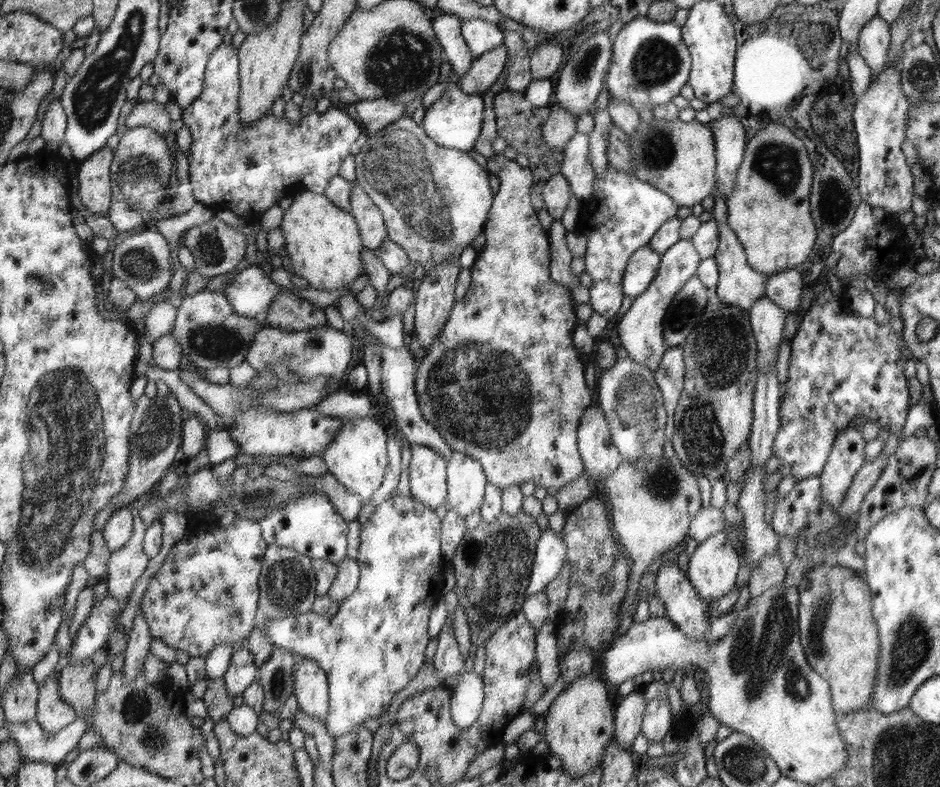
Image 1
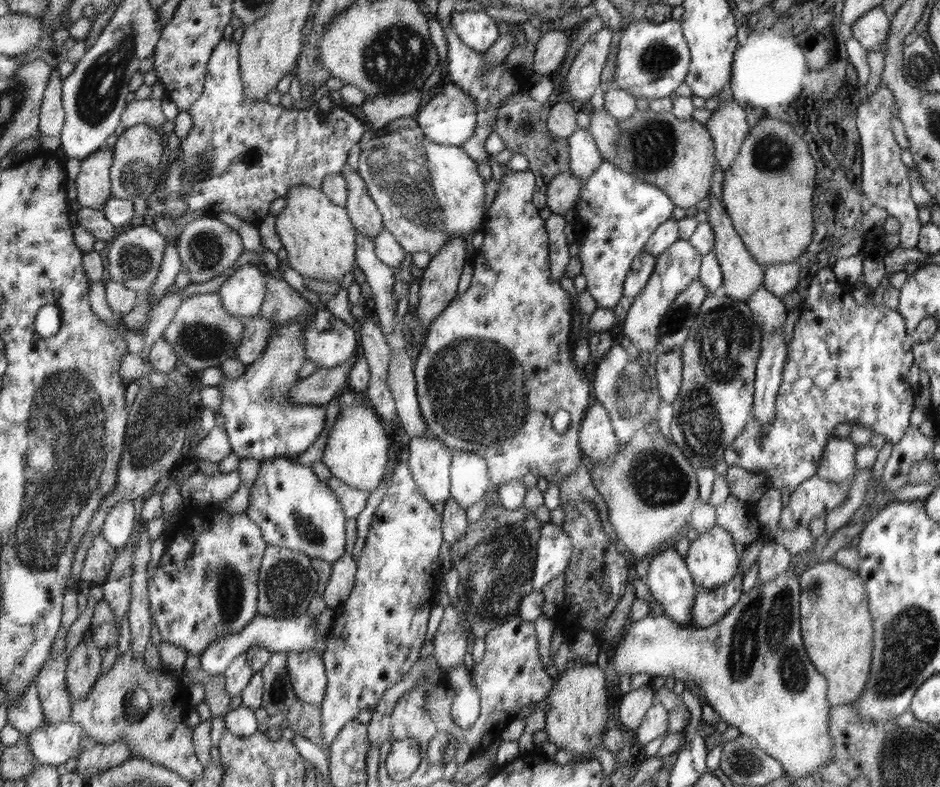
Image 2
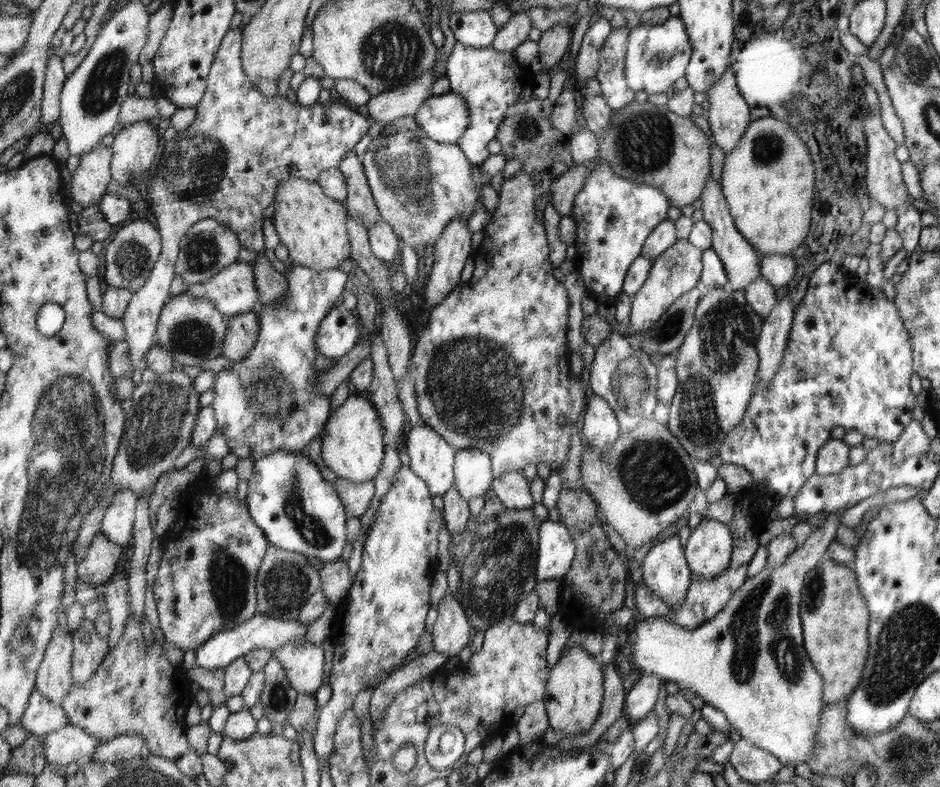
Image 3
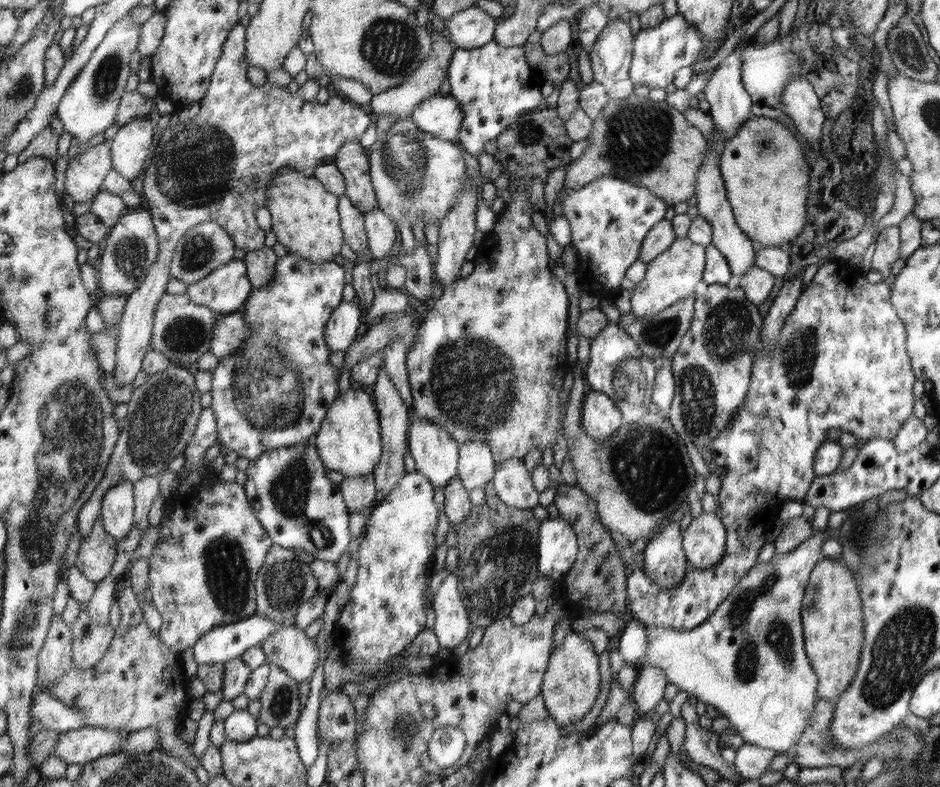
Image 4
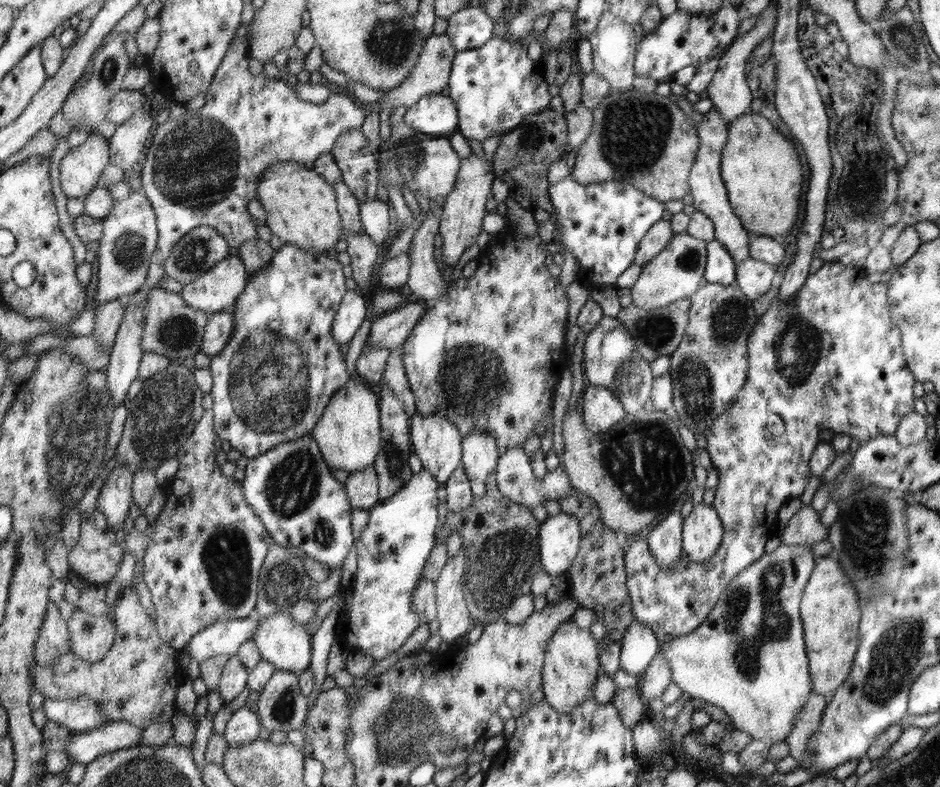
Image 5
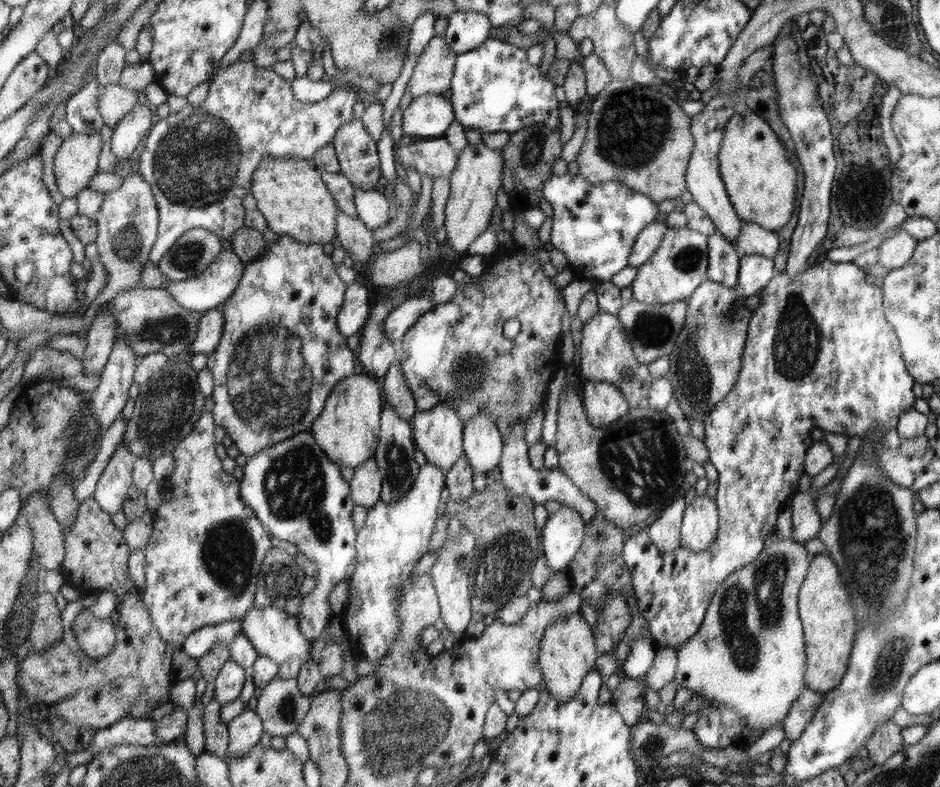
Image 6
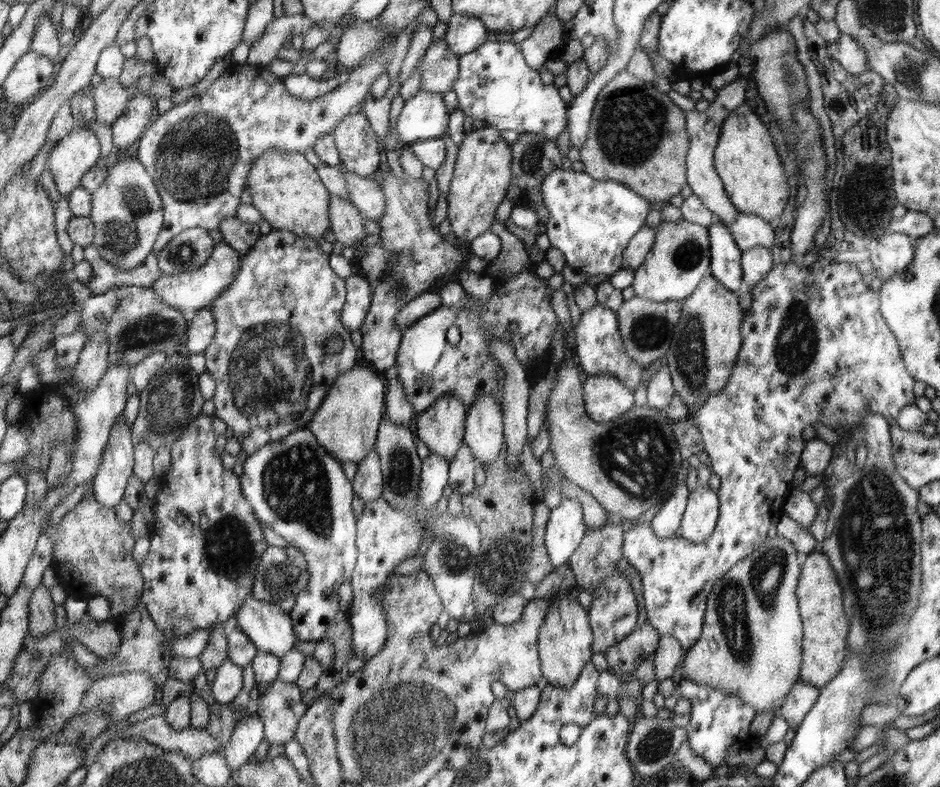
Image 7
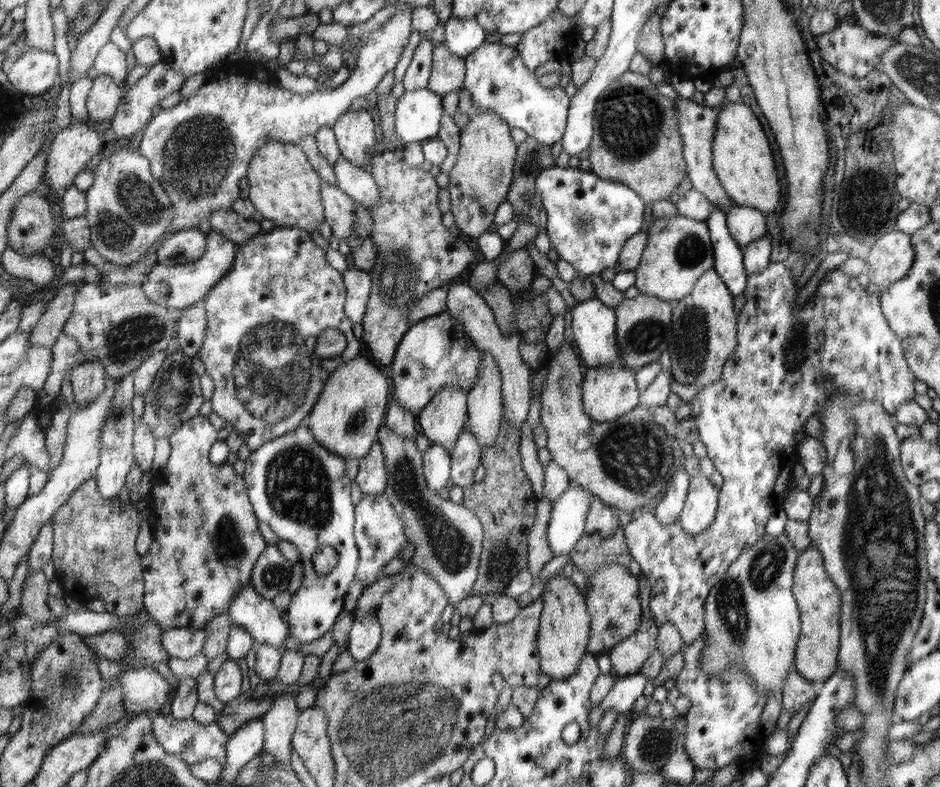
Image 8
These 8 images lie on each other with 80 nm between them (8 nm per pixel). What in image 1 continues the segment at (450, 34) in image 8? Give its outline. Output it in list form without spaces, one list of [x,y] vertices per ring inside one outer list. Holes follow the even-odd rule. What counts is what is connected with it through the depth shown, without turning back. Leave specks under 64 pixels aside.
[[[482,17],[461,19],[461,33],[476,59],[500,46],[505,39],[505,32],[496,23]]]

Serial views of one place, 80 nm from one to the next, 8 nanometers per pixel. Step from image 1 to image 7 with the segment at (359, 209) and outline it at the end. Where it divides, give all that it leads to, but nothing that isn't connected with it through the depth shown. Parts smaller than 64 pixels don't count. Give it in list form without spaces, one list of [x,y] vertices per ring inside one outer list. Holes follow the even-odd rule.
[[[360,110],[349,114],[339,122],[333,137],[343,168],[362,178],[372,179],[372,174],[380,168],[382,154],[378,137],[366,115]]]

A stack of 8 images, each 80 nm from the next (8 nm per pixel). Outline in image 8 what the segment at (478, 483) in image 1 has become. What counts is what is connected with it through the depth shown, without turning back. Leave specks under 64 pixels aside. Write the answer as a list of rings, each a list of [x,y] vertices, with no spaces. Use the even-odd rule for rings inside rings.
[[[487,350],[482,352],[483,362],[477,382],[467,394],[466,425],[481,448],[484,448],[495,443],[504,412],[501,403],[501,374],[497,362]]]

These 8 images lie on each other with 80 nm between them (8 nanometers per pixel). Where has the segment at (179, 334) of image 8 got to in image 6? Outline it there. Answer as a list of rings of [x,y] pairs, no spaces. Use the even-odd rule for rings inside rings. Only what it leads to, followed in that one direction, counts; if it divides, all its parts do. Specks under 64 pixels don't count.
[[[220,309],[208,310],[198,320],[199,330],[191,344],[189,354],[210,355],[218,347],[224,327],[224,313]]]

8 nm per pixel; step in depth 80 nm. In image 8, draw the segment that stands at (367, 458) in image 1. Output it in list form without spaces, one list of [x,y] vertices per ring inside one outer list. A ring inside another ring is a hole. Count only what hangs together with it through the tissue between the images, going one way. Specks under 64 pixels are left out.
[[[359,354],[331,373],[317,404],[305,421],[318,442],[328,450],[344,458],[356,459],[366,457],[370,452],[370,444],[376,442],[376,432],[385,424],[386,404],[390,402],[388,378],[380,369],[368,357]]]

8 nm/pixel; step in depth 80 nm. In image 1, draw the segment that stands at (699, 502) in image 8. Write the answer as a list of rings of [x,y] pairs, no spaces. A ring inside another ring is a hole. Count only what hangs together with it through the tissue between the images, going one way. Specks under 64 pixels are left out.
[[[725,531],[719,532],[701,542],[689,557],[688,580],[706,604],[715,602],[736,588],[736,576],[740,568],[740,556],[730,543]]]

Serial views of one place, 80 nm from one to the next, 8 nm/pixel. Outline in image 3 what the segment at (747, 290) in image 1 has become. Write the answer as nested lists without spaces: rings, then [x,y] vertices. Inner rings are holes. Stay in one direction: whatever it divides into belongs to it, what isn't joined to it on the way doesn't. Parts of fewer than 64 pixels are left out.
[[[709,178],[703,197],[700,200],[702,201],[704,221],[710,224],[713,231],[712,251],[720,257],[720,261],[724,265],[724,271],[726,271],[726,277],[728,277],[730,286],[727,289],[730,291],[744,291],[762,274],[762,256],[752,247],[752,244],[748,243],[748,240],[744,239],[744,236],[740,235],[739,228],[736,228],[734,216],[731,215],[721,183]]]

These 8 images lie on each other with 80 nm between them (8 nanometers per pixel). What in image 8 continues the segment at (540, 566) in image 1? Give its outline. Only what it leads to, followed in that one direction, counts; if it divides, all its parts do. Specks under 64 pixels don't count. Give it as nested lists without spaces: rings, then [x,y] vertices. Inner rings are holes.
[[[578,485],[569,486],[552,502],[546,534],[554,556],[569,554],[584,536],[591,498],[594,495]]]

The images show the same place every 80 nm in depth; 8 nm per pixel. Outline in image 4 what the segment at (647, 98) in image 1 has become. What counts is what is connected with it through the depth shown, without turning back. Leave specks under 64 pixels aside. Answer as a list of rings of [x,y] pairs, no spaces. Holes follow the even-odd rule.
[[[680,14],[666,18],[658,26],[640,29],[634,36],[632,43],[632,60],[629,68],[629,77],[634,85],[643,84],[654,88],[666,88],[672,84],[676,72],[684,66],[691,66],[698,55],[703,55],[703,50],[710,47],[720,48],[728,34],[720,36],[719,40],[703,40],[698,29],[688,23]]]

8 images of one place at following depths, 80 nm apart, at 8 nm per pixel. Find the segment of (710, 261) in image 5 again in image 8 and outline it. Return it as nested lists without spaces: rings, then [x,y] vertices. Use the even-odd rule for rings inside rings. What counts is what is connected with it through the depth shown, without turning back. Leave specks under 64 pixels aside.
[[[712,206],[712,213],[705,222],[710,228],[714,248],[714,269],[728,290],[738,296],[745,292],[748,274],[743,264],[743,248],[732,239],[725,214],[718,207]]]

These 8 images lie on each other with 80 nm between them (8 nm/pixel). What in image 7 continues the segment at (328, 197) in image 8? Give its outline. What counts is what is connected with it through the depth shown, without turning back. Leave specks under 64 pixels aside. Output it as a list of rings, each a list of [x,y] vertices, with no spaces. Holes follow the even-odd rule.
[[[336,195],[331,196],[330,218],[332,233],[344,247],[356,247],[369,235],[360,210]]]

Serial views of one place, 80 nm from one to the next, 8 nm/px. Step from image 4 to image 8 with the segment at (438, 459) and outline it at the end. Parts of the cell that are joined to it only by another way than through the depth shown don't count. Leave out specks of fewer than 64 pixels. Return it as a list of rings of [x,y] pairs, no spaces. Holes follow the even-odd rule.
[[[446,388],[418,414],[419,430],[430,442],[450,451],[467,424],[468,390]]]

